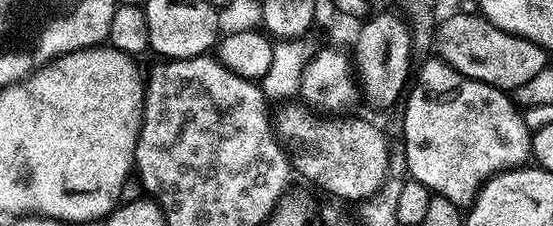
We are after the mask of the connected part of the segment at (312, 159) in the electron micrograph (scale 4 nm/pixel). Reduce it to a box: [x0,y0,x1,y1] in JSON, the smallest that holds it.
[278,105,392,201]

